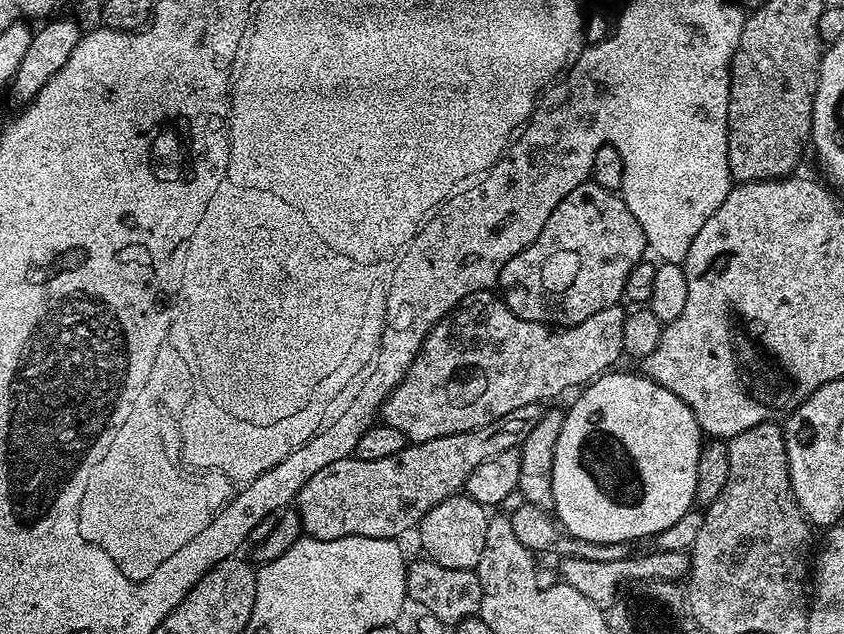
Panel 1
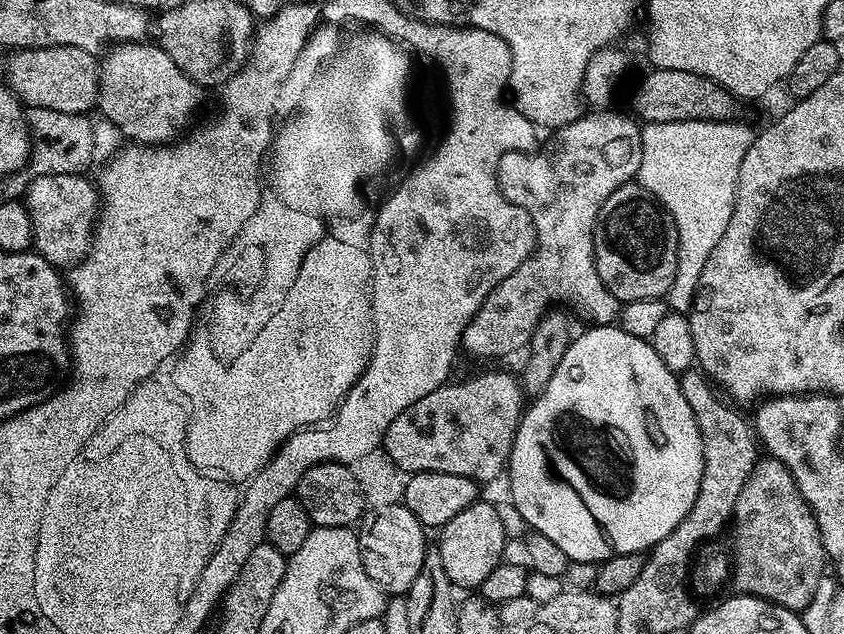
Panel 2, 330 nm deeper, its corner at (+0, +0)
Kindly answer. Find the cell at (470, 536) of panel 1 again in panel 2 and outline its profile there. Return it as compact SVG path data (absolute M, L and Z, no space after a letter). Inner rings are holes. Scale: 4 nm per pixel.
M484 498L466 506L462 514L454 514L454 518L450 518L450 522L446 522L444 527L439 529L438 536L440 536L438 547L442 558L442 570L457 589L479 589L480 584L486 582L490 570L494 570L505 559L506 539L496 504L492 502L487 504Z

